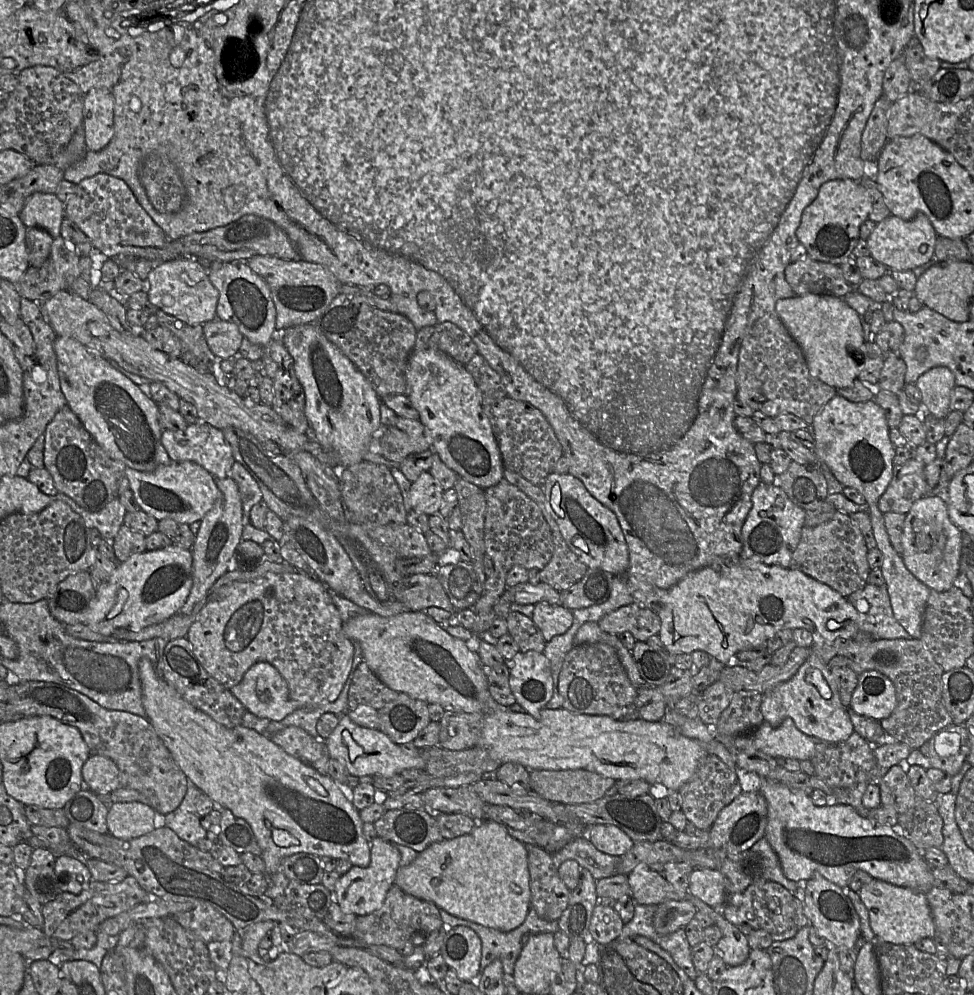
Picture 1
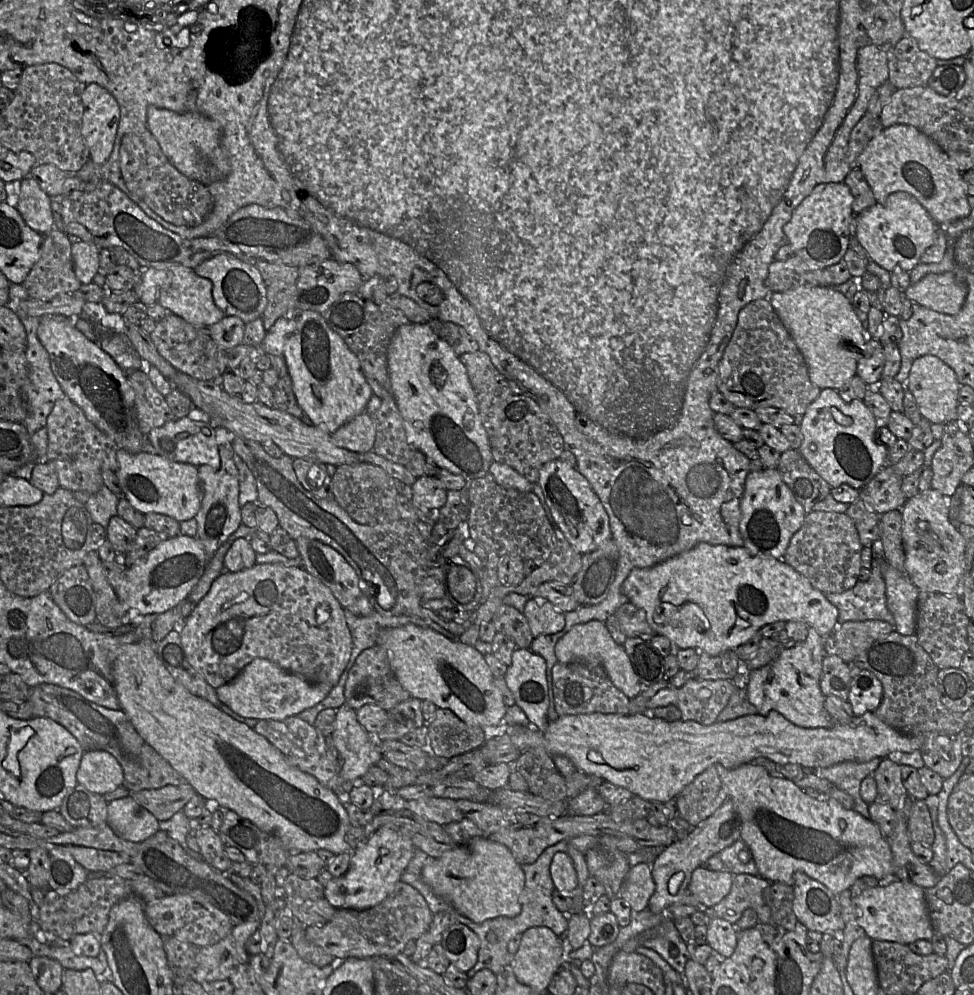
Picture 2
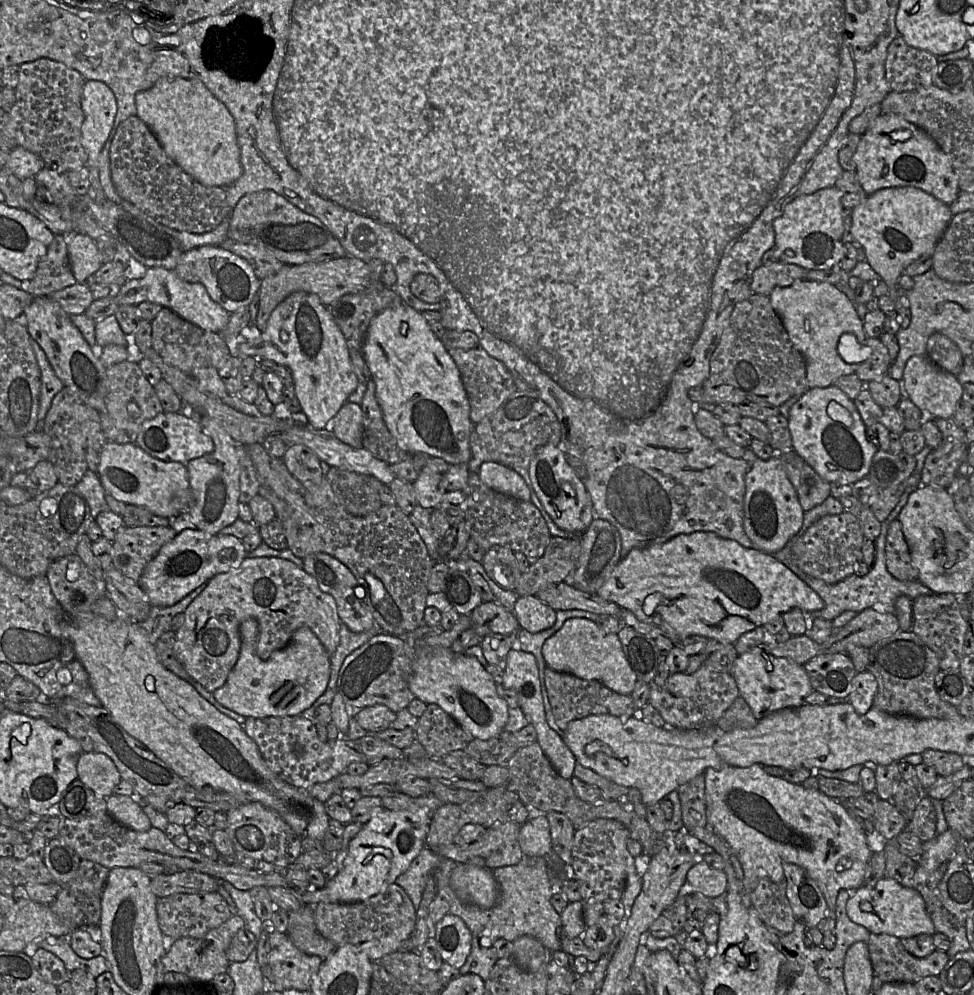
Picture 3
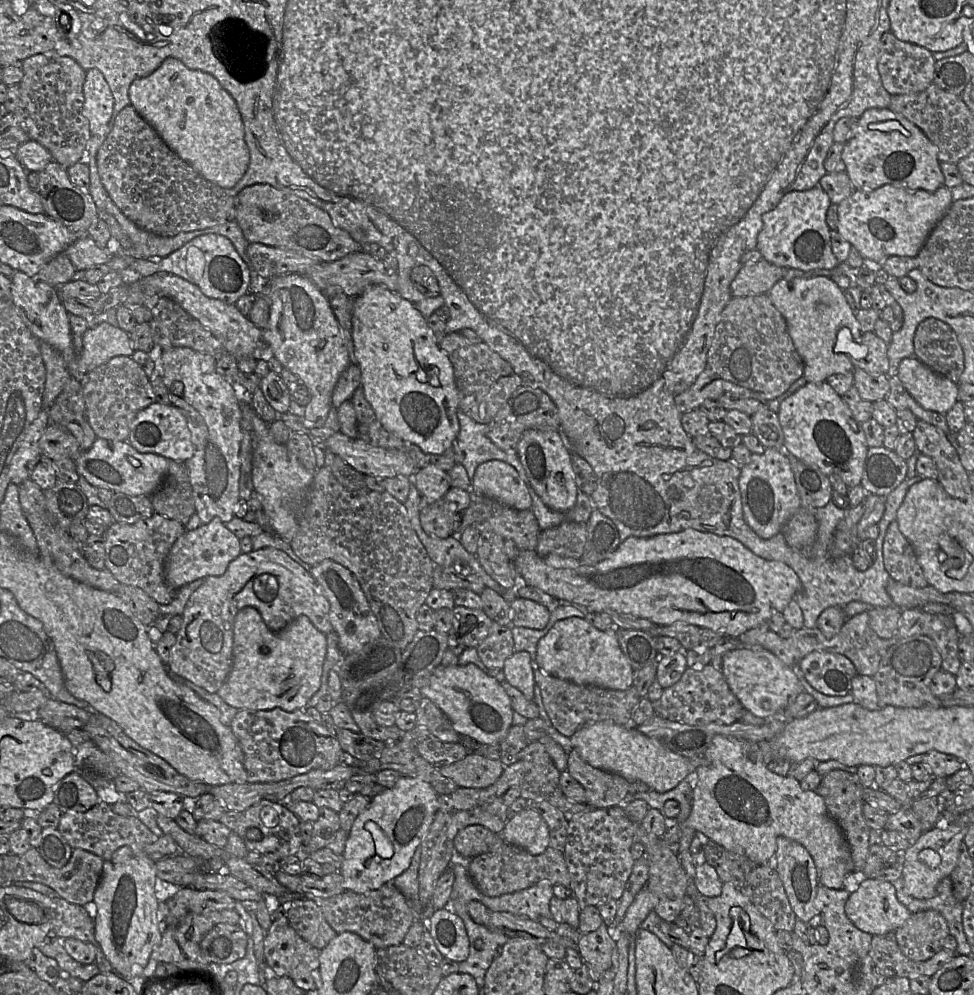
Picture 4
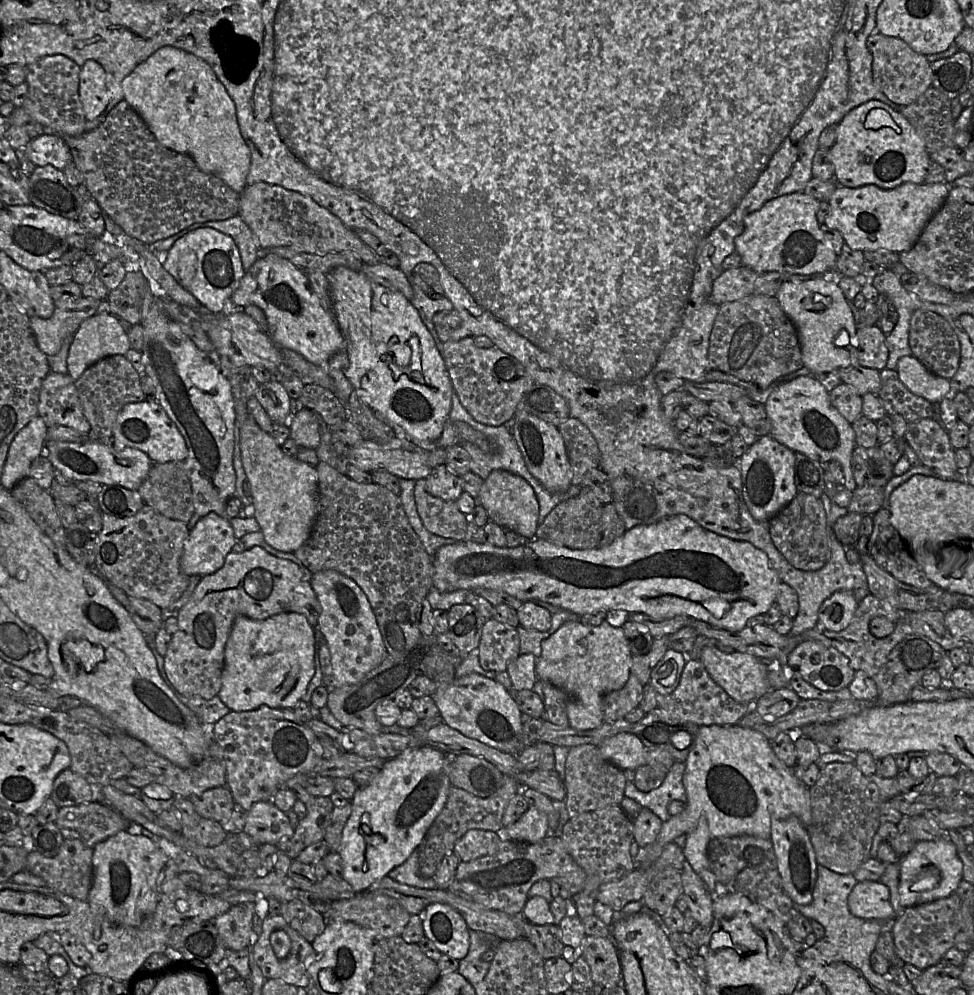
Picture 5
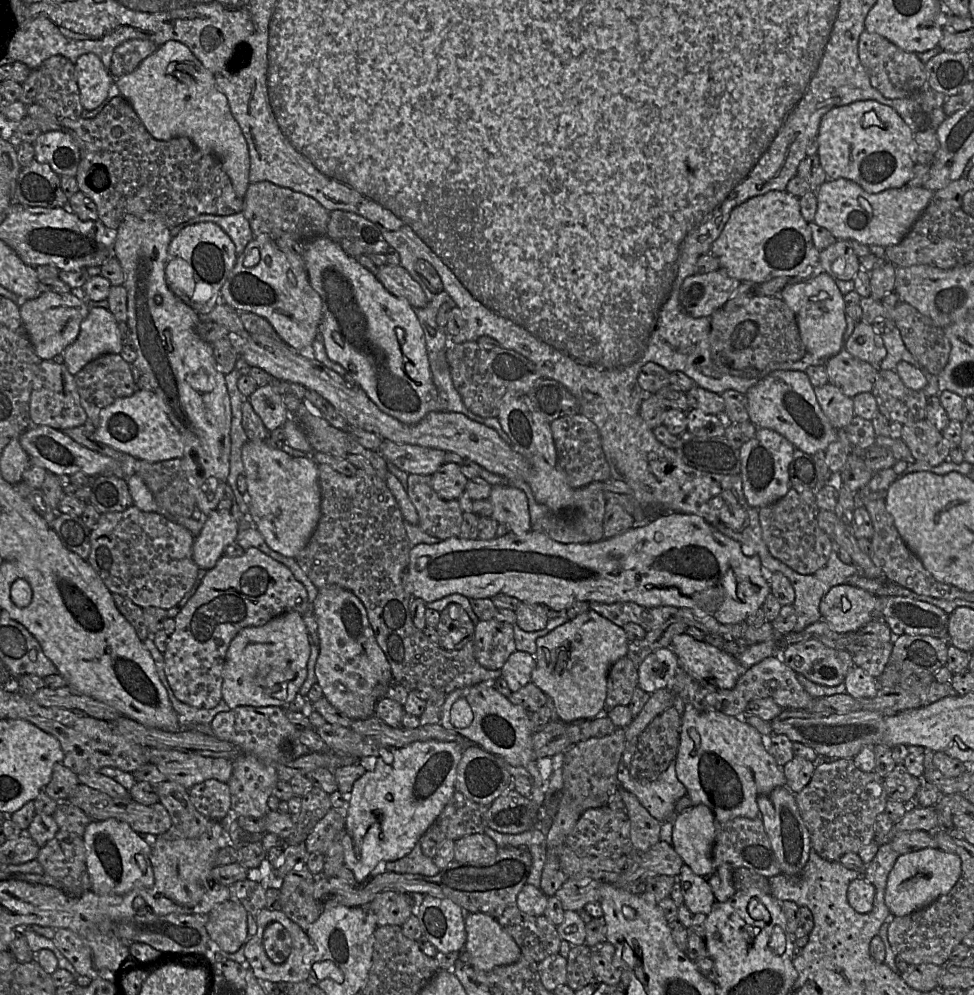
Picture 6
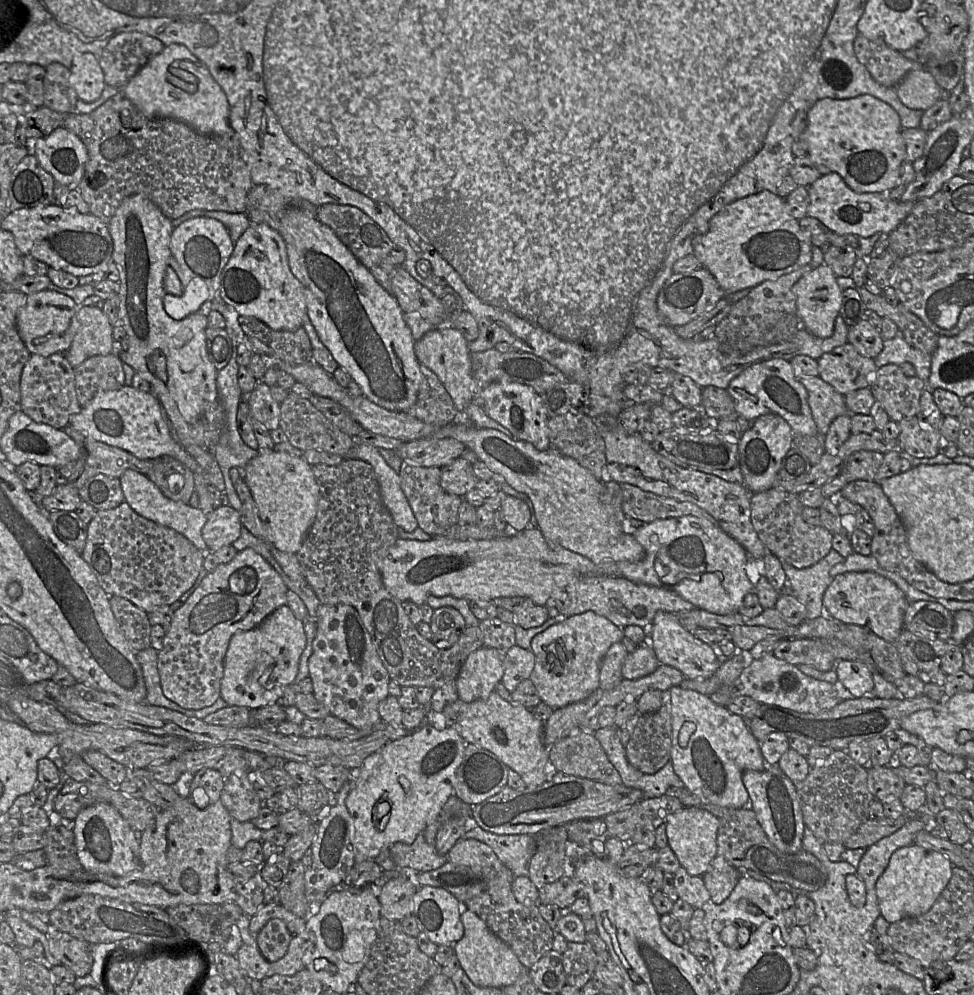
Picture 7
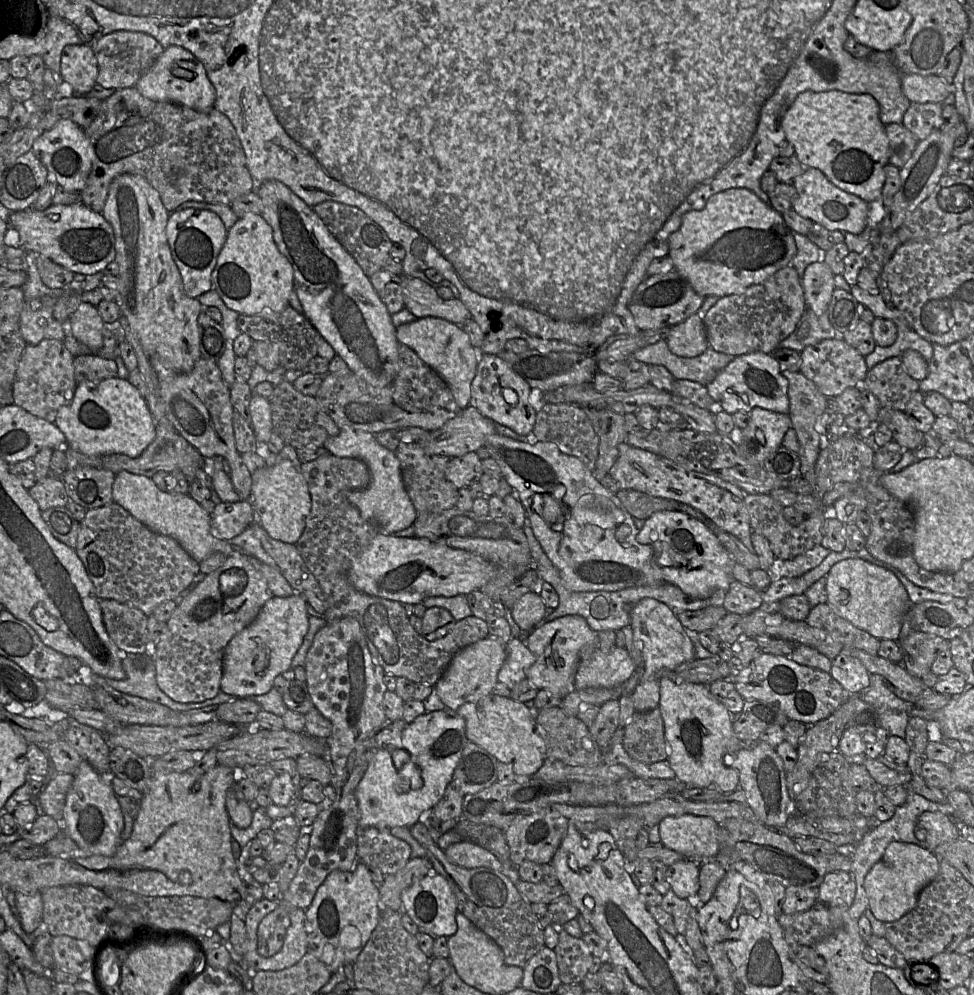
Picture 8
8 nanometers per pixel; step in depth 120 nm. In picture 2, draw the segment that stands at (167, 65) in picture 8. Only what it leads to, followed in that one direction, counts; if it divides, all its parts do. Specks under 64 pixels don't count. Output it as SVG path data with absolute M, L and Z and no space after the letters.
M151 105L147 109L147 127L171 164L183 175L206 186L222 180L217 166L211 164L211 157L220 146L222 135L216 121L198 113L177 113Z

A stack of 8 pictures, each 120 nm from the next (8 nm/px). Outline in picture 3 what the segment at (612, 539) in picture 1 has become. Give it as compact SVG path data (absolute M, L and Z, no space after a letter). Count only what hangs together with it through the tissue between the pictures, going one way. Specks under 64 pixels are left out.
M561 445L540 447L531 459L528 472L537 497L555 524L562 530L582 534L596 516L583 480L568 464Z

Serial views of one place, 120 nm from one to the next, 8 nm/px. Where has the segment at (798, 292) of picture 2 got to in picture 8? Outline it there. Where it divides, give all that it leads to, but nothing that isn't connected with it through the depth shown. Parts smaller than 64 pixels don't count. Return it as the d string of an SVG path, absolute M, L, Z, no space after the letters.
M824 261L807 266L802 278L806 306L817 315L827 312L835 287L834 274Z

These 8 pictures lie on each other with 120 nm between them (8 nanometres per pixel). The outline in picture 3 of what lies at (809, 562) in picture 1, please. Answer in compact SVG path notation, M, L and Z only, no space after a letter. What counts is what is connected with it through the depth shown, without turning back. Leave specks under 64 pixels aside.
M849 512L826 515L818 519L806 530L801 531L791 541L791 551L795 563L807 575L835 584L855 573L855 568L863 561L862 546L865 537L859 520Z

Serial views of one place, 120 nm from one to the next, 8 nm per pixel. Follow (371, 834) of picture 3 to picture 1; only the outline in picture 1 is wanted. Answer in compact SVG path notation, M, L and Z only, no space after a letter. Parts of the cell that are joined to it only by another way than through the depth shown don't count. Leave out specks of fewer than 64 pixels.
M377 836L370 843L371 861L368 867L353 866L346 874L340 876L333 891L333 901L350 914L364 916L380 909L387 893L395 884L396 874L401 860L396 845Z

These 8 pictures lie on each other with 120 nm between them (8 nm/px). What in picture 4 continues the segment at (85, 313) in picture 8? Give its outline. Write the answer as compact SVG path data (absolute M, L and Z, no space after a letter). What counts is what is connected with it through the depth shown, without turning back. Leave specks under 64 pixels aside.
M109 323L91 326L83 335L83 347L77 359L78 373L85 375L116 356L131 357L134 351L129 333L119 326Z

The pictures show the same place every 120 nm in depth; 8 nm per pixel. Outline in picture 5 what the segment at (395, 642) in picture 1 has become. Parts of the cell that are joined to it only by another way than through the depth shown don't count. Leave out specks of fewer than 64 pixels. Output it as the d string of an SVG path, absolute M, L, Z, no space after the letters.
M477 673L455 678L438 686L432 695L443 723L463 735L501 751L519 753L519 737L523 722L521 710L509 691L499 682Z

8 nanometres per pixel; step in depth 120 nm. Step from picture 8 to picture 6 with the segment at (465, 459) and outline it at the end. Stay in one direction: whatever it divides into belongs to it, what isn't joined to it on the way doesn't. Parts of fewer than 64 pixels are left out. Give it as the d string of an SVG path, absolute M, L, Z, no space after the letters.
M444 463L432 475L432 487L446 501L458 500L466 490L468 479L456 463Z

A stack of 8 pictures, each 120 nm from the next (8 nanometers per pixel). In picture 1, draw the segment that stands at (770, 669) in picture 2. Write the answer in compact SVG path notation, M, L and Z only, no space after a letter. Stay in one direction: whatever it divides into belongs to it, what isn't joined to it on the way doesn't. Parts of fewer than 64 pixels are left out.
M815 654L809 655L790 680L763 694L761 710L764 721L772 727L779 727L789 717L803 733L825 742L846 742L855 733L830 668Z

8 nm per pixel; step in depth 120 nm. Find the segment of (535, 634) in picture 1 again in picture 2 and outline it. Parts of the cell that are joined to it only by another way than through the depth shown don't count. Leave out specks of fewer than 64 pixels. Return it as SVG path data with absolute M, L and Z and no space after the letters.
M502 604L491 622L497 632L512 639L518 648L530 648L534 636L526 617L516 608Z

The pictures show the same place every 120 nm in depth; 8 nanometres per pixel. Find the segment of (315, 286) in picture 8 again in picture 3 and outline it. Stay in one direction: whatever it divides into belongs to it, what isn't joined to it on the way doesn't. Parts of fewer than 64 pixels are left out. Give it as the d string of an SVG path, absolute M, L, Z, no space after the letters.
M401 303L396 307L387 308L377 314L372 319L367 330L365 342L363 345L363 356L370 370L372 380L375 382L375 394L382 410L384 422L390 433L396 439L398 445L409 454L423 454L427 457L439 457L444 459L450 465L467 465L471 457L470 435L474 430L474 424L470 419L470 402L468 399L468 395L464 388L460 372L454 360L449 355L442 341L435 336L430 326L428 325L428 322L423 317L422 313L415 310L406 303Z

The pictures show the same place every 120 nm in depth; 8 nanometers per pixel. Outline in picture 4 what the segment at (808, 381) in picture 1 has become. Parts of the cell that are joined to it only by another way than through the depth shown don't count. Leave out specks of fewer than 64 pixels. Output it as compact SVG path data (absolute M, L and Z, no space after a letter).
M768 294L732 297L717 324L704 371L689 389L675 395L674 400L682 414L725 393L767 403L784 394L803 374L804 363L788 333L786 321Z

